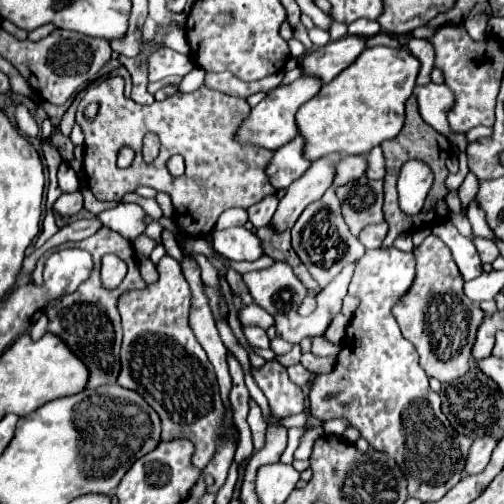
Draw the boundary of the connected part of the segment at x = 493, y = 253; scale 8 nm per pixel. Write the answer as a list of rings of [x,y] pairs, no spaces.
[[[472,237],[472,241],[474,241],[476,249],[478,249],[478,255],[480,255],[482,263],[492,263],[500,255],[498,247],[494,245],[494,241],[490,241],[490,239],[478,239],[478,237]]]

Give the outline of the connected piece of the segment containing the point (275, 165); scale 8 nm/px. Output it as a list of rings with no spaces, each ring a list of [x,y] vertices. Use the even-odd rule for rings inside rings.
[[[296,135],[290,143],[282,145],[280,149],[274,151],[272,161],[266,167],[268,181],[272,187],[288,187],[292,181],[304,175],[304,171],[310,167],[310,161],[304,159],[302,155],[304,149],[304,139]]]

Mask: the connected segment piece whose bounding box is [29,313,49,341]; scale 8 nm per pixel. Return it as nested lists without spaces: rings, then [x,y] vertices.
[[[44,313],[40,317],[40,319],[38,319],[38,321],[36,321],[34,325],[32,325],[29,333],[34,341],[40,339],[47,332],[48,323],[48,317]]]

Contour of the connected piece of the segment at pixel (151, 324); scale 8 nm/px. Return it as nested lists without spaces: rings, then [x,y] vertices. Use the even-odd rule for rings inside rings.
[[[164,255],[158,269],[158,281],[144,291],[130,291],[120,297],[124,341],[120,351],[122,371],[118,385],[132,389],[160,415],[162,439],[188,439],[194,445],[192,465],[202,469],[214,455],[214,439],[222,433],[224,405],[220,399],[214,367],[188,325],[190,287],[182,275],[180,263]]]

